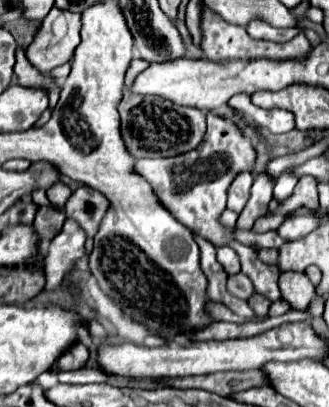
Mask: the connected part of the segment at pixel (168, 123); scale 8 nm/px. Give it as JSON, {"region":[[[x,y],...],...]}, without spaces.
{"region":[[[134,58],[128,72],[126,72],[126,88],[124,98],[118,104],[118,112],[122,118],[122,138],[128,146],[128,152],[134,158],[146,158],[146,156],[178,156],[182,152],[194,150],[204,132],[206,132],[206,112],[198,108],[188,108],[180,104],[172,104],[170,100],[164,100],[160,96],[142,96],[132,92],[132,84],[140,72],[148,68],[146,60]]]}

